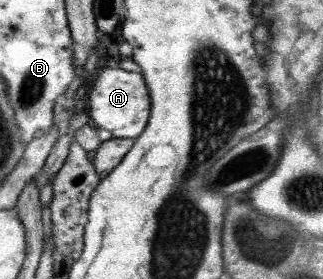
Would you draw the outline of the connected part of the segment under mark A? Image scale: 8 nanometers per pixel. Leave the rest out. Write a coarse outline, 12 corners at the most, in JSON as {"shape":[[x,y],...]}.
{"shape":[[105,67],[85,110],[95,128],[134,140],[149,122],[143,75]]}

